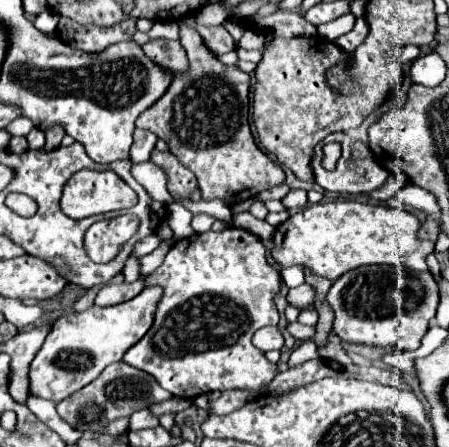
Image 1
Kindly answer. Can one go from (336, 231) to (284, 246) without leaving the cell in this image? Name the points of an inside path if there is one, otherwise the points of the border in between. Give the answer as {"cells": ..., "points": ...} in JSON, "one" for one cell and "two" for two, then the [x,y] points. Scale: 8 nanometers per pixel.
{"cells":"one","points":[[310,238]]}

